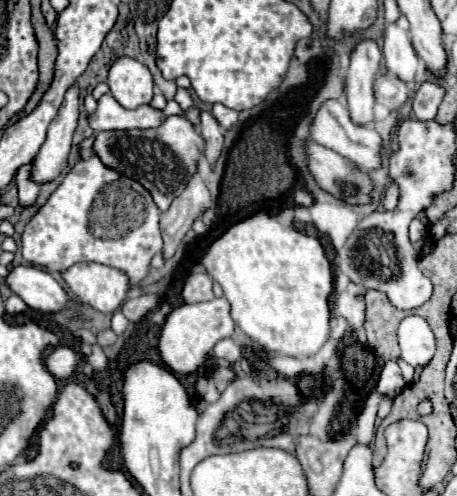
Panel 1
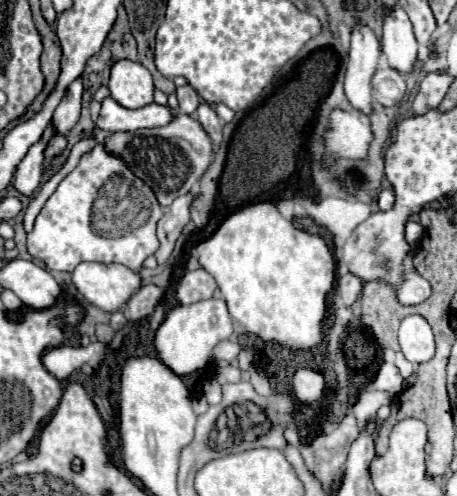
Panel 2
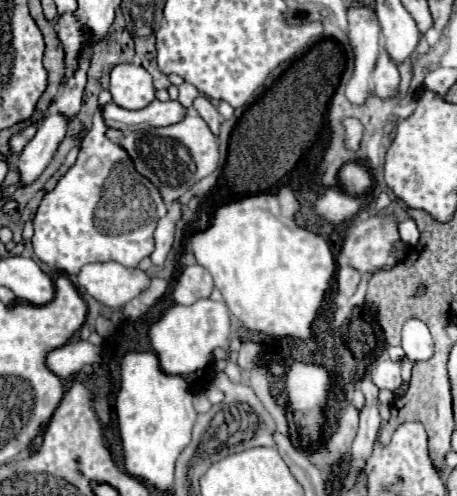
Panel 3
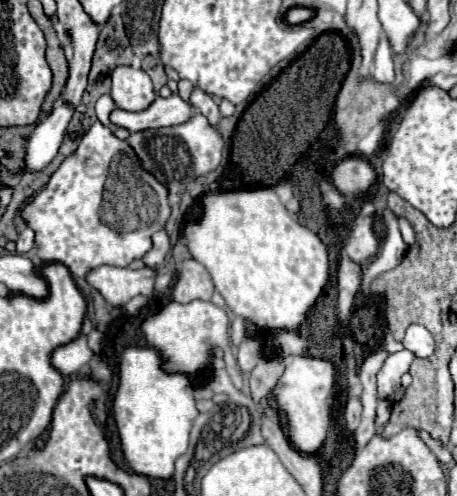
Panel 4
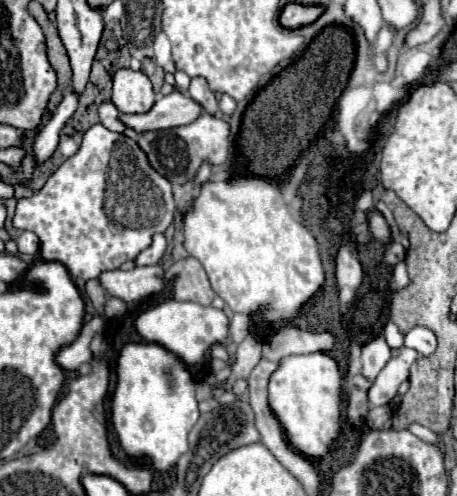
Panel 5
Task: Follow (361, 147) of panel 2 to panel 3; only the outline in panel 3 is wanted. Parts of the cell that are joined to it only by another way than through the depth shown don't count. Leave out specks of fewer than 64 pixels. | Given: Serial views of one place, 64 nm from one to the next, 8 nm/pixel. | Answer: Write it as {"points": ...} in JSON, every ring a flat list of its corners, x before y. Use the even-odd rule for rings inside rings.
{"points":[[348,118,348,120,344,120,344,130,346,130,346,148,356,150,358,144,360,144,362,132,364,132,362,124,358,120,354,120,354,118]]}

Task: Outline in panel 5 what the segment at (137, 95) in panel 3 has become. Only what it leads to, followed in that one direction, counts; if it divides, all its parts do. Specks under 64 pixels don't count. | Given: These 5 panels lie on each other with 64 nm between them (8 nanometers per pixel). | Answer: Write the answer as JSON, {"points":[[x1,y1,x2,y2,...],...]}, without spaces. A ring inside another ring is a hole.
{"points":[[122,68,114,74,112,104,122,114,144,114,154,104,154,92,144,72]]}

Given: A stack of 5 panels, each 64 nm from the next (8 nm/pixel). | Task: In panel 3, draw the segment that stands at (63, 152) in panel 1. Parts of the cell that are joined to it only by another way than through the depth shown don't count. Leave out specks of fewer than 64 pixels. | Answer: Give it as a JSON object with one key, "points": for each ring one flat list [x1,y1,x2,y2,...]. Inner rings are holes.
{"points":[[84,48,84,56,80,56,80,68,76,68,76,72,62,84,62,90,54,102,58,112,62,112,68,118,78,114,78,110,80,110,82,94,86,88,86,72,88,72,90,56,92,56,90,48]]}

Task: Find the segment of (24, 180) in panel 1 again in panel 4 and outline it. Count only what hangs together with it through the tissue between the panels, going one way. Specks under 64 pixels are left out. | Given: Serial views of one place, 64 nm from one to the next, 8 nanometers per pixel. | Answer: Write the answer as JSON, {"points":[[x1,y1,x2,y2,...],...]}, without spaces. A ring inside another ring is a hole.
{"points":[[56,102,52,114,36,126,32,136,26,144,26,164,28,170,42,170,52,162,52,158,58,154,62,136,66,132,66,126,74,114,74,108,68,108,68,104]]}

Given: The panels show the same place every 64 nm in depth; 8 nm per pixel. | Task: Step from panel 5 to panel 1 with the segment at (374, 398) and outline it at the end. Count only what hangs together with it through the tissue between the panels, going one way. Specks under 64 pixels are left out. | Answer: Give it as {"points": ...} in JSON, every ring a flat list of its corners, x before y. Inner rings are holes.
{"points":[[386,362,384,368,382,368,382,372,380,372,376,390,378,390,380,394,386,394,386,396,394,398,404,386,406,386,406,382,402,380,402,374,400,374,398,364,396,364,396,362]]}

